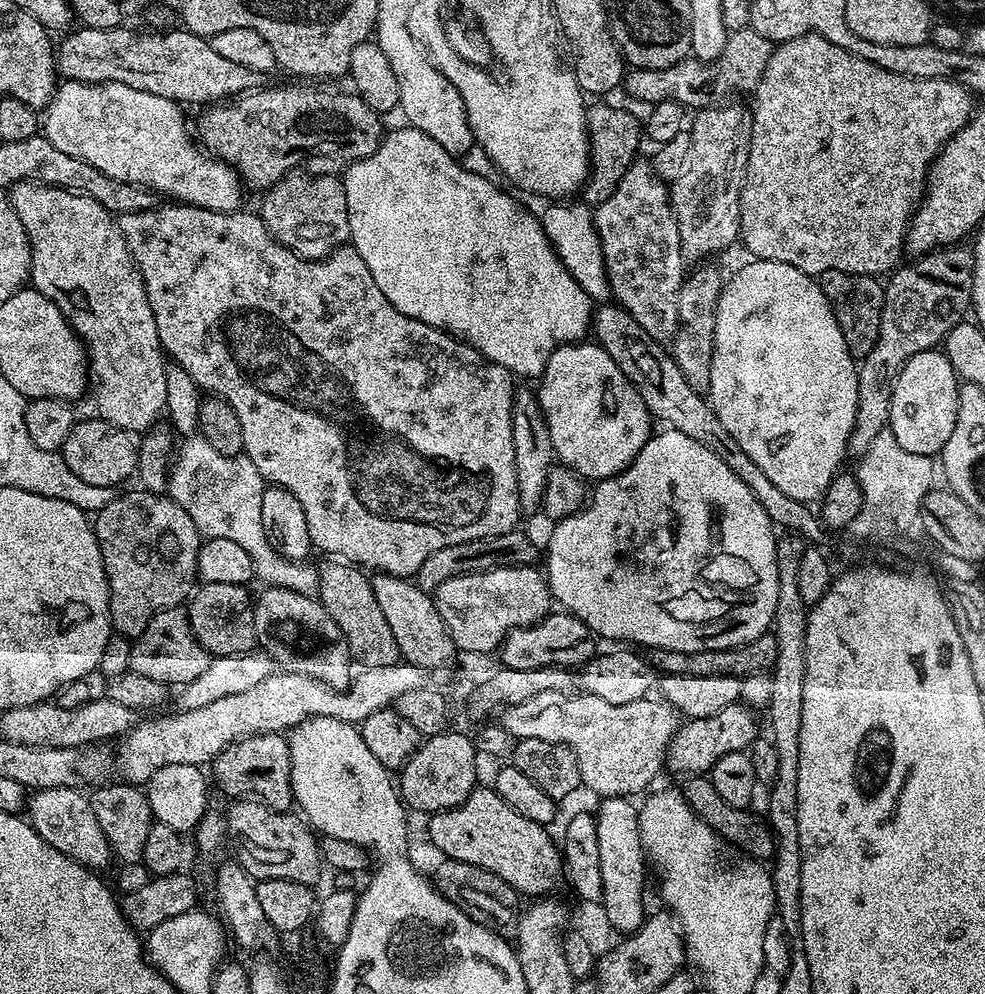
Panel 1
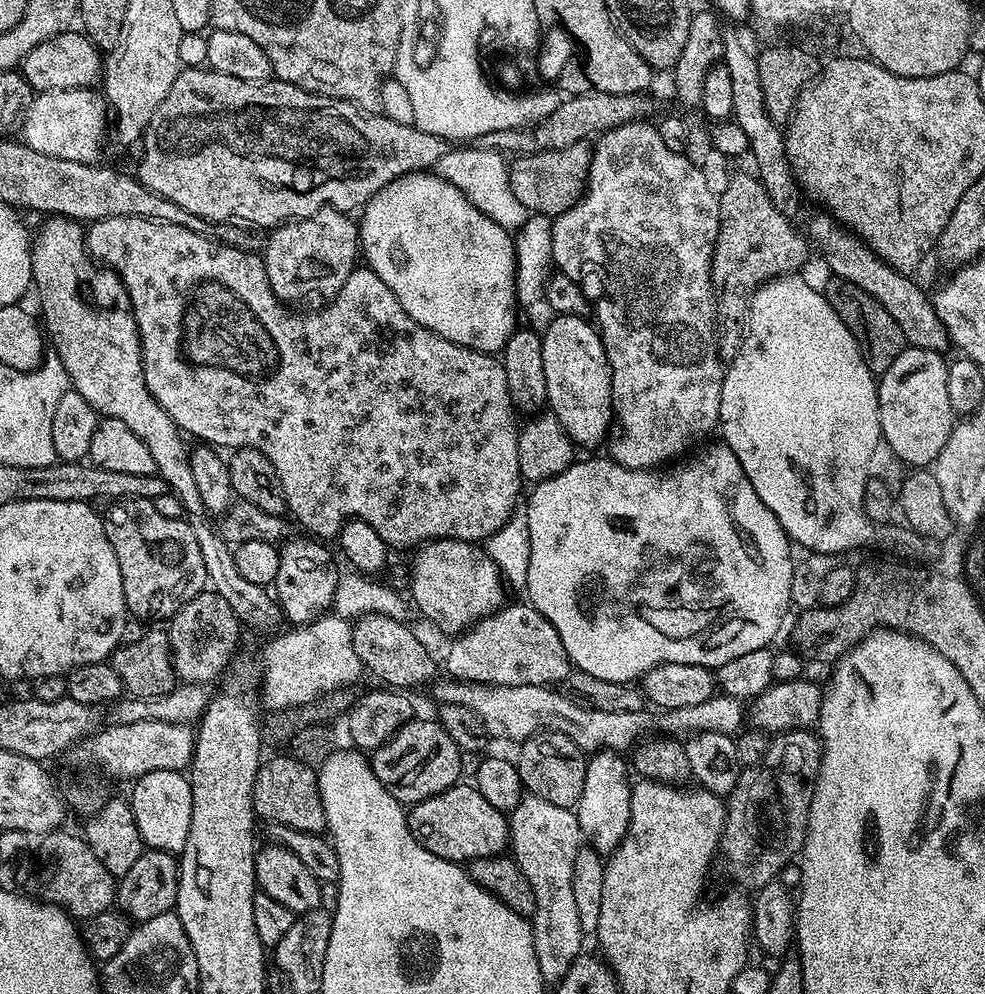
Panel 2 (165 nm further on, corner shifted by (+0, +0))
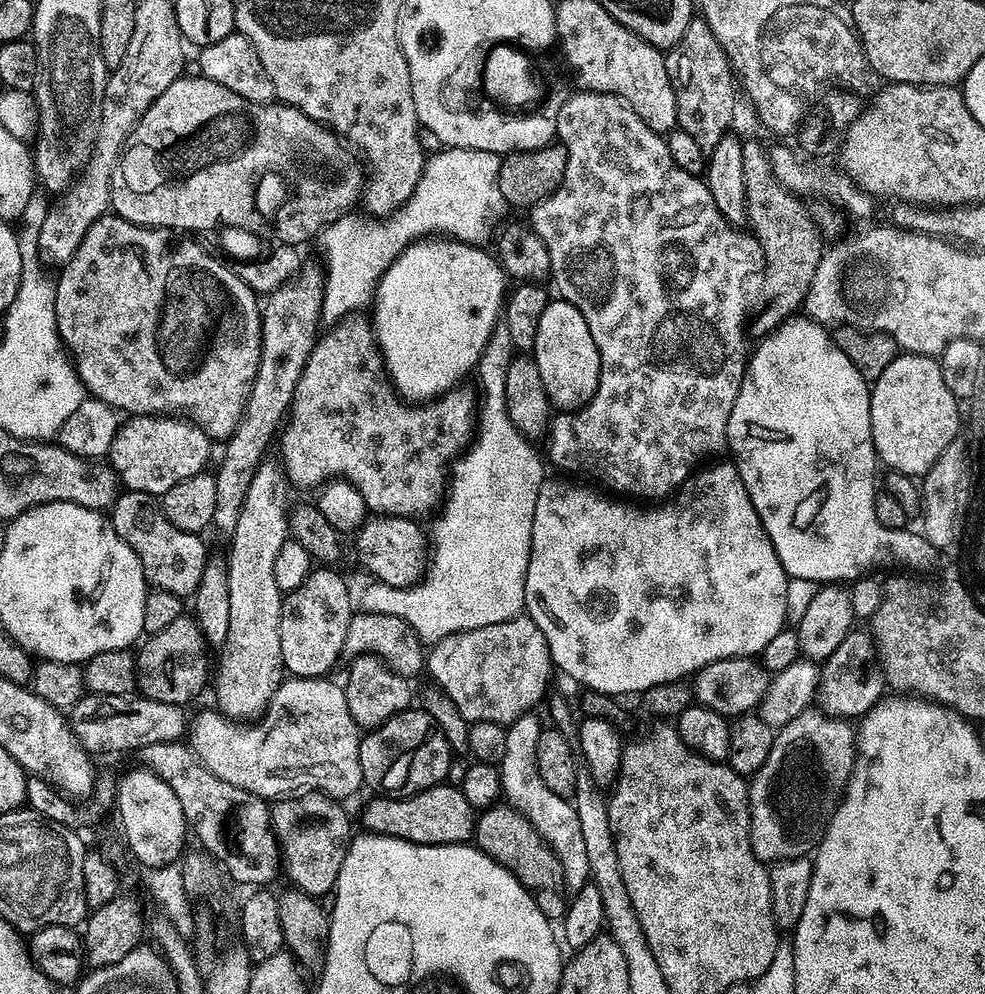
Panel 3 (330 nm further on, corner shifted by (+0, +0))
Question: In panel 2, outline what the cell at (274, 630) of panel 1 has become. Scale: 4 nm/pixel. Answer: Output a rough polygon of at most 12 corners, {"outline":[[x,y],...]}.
{"outline":[[49,215],[32,283],[71,391],[126,422],[179,496],[209,587],[241,623],[282,618],[238,574],[176,423],[144,385],[126,286]]}

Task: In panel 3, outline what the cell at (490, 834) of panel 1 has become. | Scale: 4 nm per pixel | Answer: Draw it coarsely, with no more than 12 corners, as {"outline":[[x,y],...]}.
{"outline":[[459,787],[380,794],[364,828],[415,844],[473,839],[477,813]]}

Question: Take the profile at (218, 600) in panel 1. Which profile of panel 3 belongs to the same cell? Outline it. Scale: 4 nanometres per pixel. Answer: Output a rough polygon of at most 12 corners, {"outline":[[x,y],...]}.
{"outline":[[179,616],[135,653],[139,691],[187,705],[209,683],[199,624]]}

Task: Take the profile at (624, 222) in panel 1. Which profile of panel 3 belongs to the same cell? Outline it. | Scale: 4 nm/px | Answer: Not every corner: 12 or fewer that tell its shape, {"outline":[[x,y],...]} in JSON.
{"outline":[[617,96],[530,226],[600,385],[547,459],[671,497],[725,443],[755,235]]}

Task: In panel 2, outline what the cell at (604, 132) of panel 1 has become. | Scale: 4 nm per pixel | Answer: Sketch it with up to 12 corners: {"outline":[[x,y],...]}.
{"outline":[[591,143],[515,157],[510,190],[561,216],[584,195]]}

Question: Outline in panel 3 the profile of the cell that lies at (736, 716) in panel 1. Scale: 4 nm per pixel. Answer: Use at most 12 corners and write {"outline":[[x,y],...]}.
{"outline":[[849,632],[820,668],[819,707],[865,716],[885,696],[876,641]]}

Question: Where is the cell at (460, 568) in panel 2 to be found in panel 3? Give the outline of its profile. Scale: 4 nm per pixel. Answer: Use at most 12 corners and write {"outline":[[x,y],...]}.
{"outline":[[376,514],[355,533],[372,578],[408,588],[423,577],[426,532]]}

